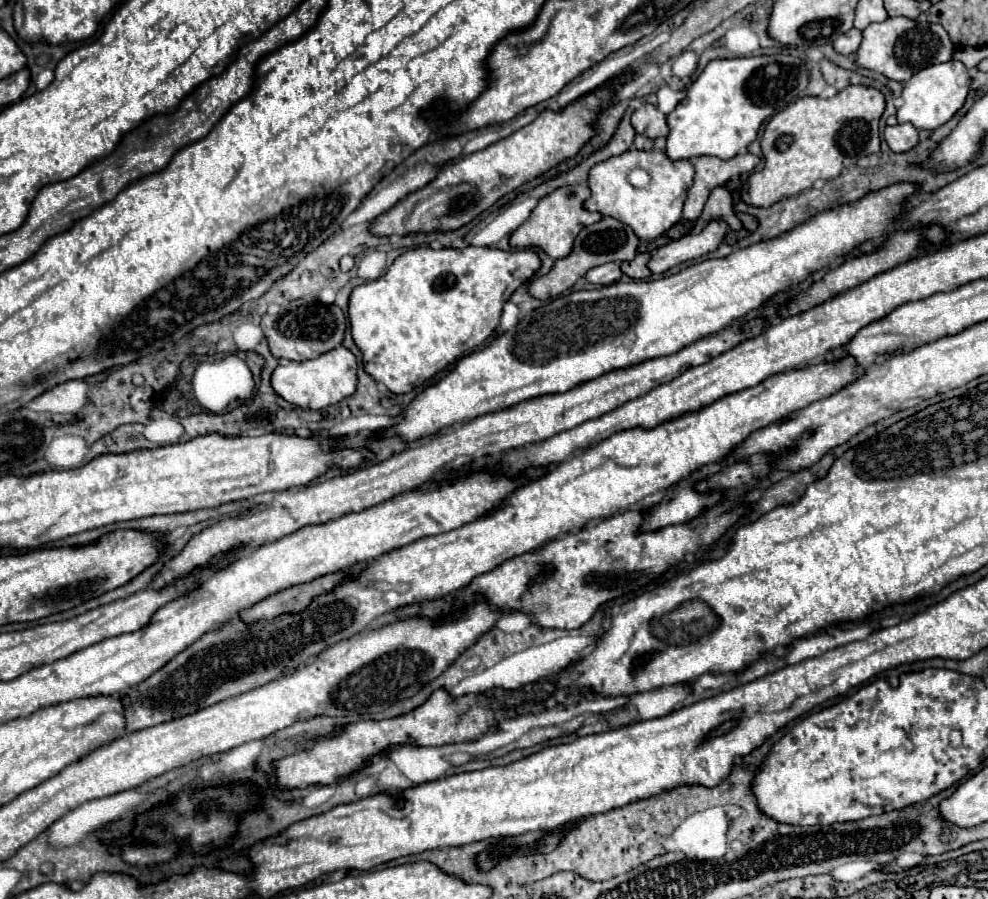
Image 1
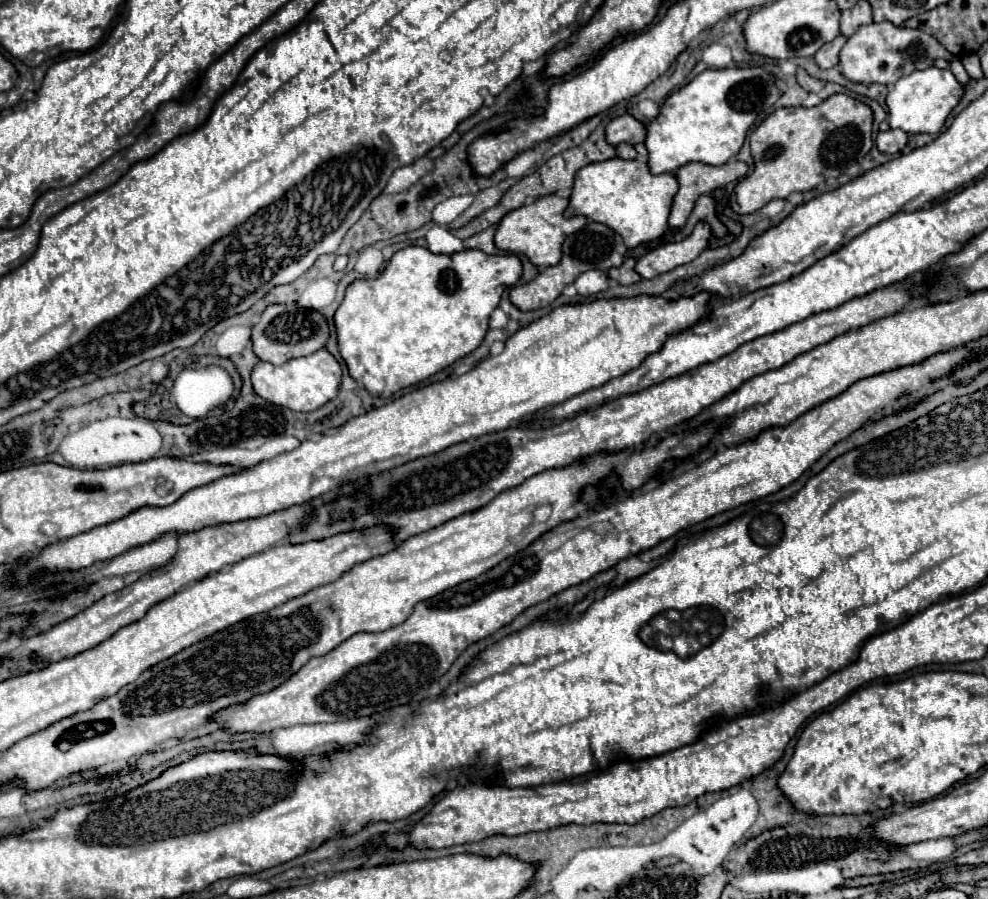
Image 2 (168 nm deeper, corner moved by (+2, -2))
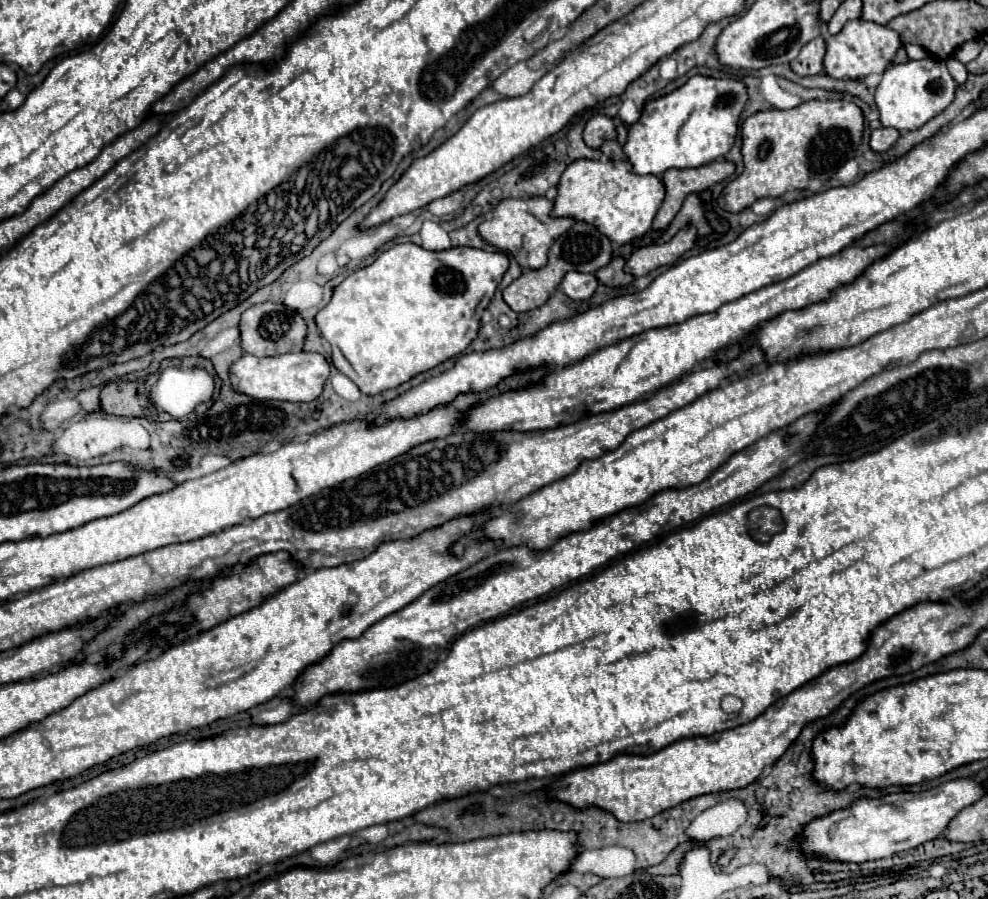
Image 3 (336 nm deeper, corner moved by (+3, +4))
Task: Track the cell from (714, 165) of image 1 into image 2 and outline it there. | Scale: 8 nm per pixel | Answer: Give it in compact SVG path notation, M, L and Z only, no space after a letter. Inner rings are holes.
M731 159L725 165L713 167L705 163L687 163L683 165L675 177L679 181L679 191L673 199L671 215L669 215L669 225L671 227L683 227L691 215L691 209L695 207L695 201L711 193L727 183L733 183L741 177L747 175L749 165L739 159Z

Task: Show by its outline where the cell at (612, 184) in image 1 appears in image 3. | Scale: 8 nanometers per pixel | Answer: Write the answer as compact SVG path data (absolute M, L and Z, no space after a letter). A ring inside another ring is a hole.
M578 159L566 167L558 183L558 195L554 199L554 209L550 217L572 217L586 221L612 243L624 245L632 239L642 237L654 221L656 211L664 199L664 183L656 175L636 175L630 173L630 163L626 161L590 161Z

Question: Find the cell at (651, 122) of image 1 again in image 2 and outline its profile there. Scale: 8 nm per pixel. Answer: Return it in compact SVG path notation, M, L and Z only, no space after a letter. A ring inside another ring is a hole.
M625 113L607 125L607 141L611 145L619 145L623 141L637 145L637 143L643 143L645 137L647 137L645 123L635 119L631 113Z

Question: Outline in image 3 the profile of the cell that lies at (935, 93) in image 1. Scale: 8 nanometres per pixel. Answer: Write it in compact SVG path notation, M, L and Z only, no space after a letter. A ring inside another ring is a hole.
M926 57L920 61L908 61L888 69L876 87L876 107L880 111L882 127L894 127L898 131L920 129L926 121L942 113L954 99L956 81L950 77L946 63L936 57Z

